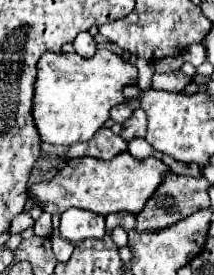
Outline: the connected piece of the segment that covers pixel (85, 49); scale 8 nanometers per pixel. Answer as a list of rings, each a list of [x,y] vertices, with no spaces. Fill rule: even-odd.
[[[79,33],[79,35],[75,37],[73,45],[75,45],[75,53],[77,53],[77,55],[81,55],[83,59],[93,57],[93,55],[95,55],[95,51],[97,51],[95,39],[93,39],[89,33]]]

